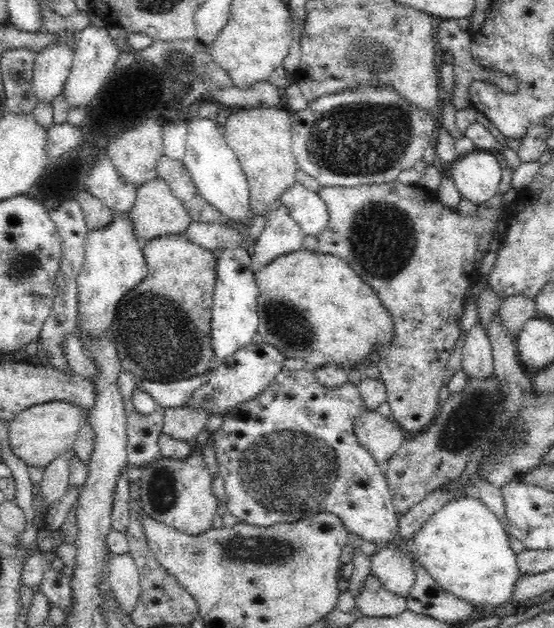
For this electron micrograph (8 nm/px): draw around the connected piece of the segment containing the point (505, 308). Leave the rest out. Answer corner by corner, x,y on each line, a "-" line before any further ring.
526,295
506,297
502,301
498,312
509,334
514,337
522,331
524,324
528,320
538,316
535,297
528,297

